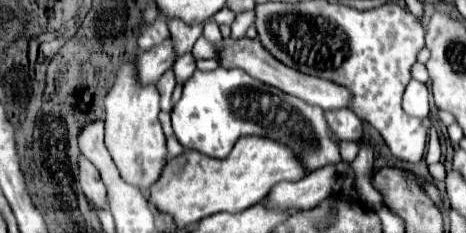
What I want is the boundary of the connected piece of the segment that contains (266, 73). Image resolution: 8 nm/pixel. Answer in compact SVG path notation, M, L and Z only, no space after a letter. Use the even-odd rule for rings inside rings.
M224 39L222 45L218 47L218 63L220 67L226 67L226 69L232 69L232 67L238 67L242 71L246 71L250 77L262 81L262 83L268 83L268 85L274 85L276 89L288 93L288 95L294 95L310 105L318 105L322 107L324 111L328 109L340 109L340 107L348 107L348 101L350 101L350 91L346 87L340 87L332 81L326 81L326 79L318 79L318 77L312 77L312 75L304 75L296 69L288 69L286 65L280 65L280 61L276 61L276 57L272 57L268 53L268 49L264 49L264 45L260 45L258 39L240 39L240 41L232 41L232 39Z

